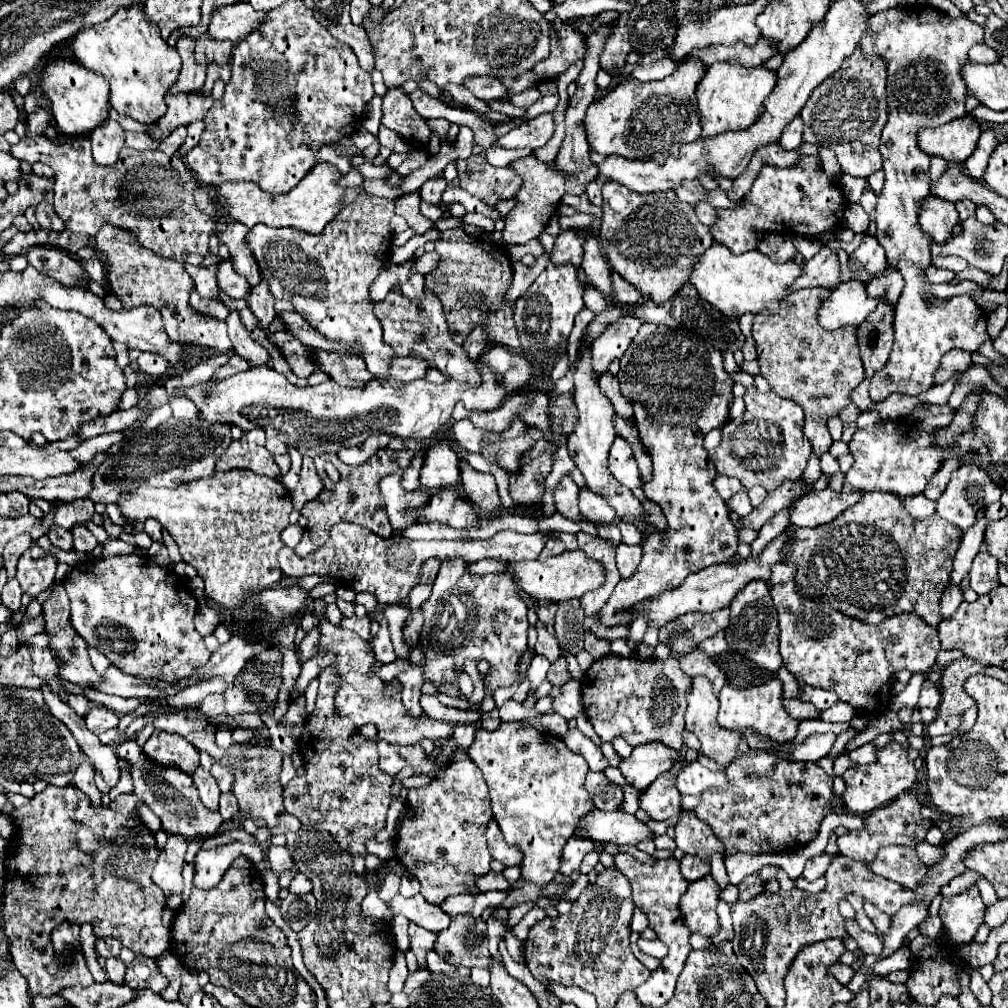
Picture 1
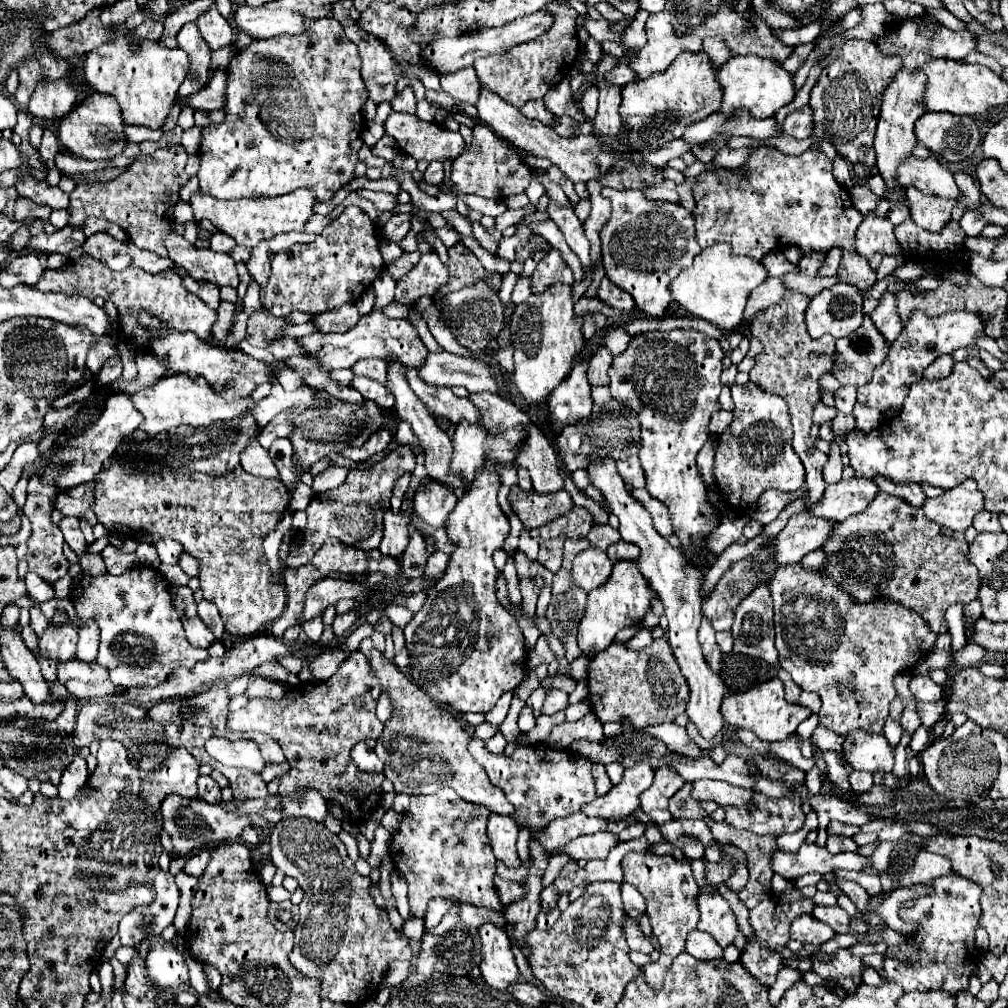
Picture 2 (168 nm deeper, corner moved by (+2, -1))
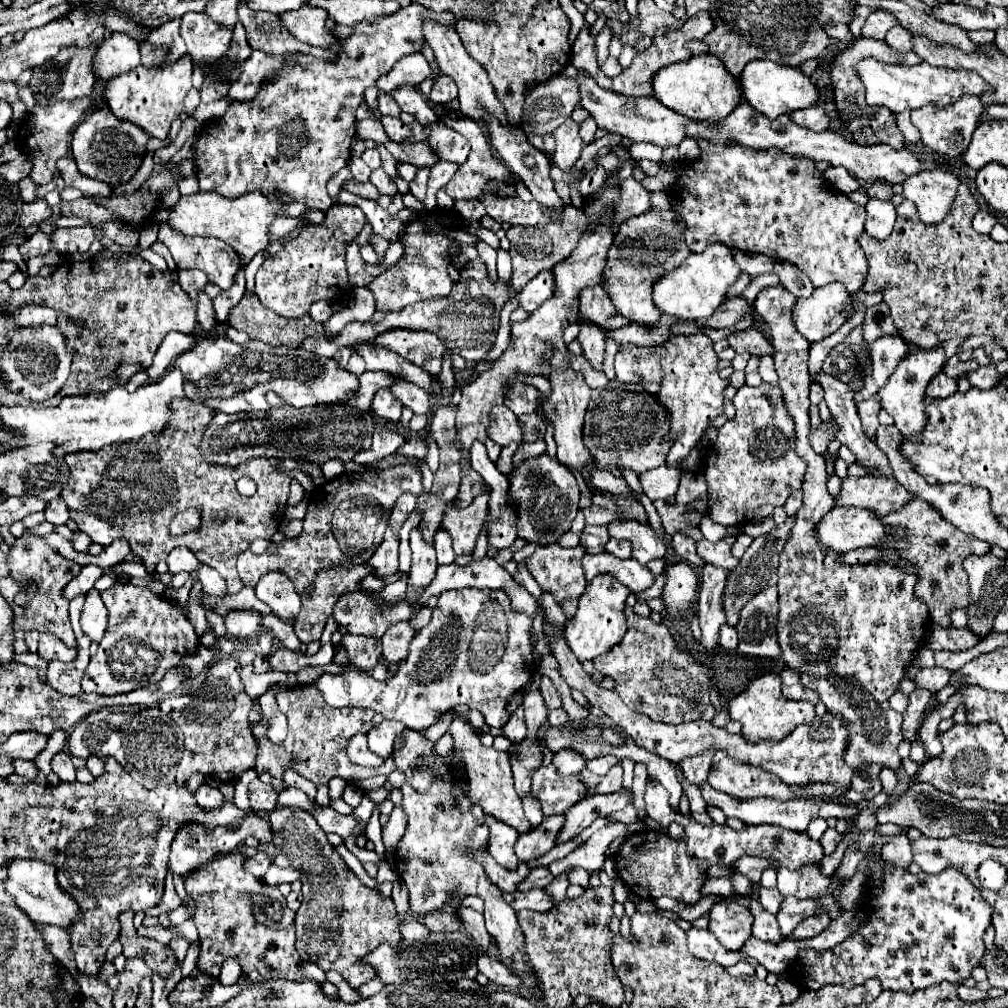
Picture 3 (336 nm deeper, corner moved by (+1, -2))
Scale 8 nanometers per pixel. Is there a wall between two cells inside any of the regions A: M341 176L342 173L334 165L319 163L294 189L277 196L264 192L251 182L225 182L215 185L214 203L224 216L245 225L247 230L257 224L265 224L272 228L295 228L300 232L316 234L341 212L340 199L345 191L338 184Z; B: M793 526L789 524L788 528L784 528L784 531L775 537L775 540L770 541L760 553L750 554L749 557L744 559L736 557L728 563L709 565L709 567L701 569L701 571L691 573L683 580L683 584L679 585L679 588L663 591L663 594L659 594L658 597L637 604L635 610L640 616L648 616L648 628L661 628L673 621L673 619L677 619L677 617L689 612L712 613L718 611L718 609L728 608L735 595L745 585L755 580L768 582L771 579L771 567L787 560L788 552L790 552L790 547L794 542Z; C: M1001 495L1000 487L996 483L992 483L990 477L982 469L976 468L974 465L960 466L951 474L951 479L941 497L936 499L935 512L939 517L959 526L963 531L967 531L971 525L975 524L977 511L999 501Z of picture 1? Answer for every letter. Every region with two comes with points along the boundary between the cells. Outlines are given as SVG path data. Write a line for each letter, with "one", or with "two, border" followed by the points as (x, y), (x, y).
A: one
B: one
C: one

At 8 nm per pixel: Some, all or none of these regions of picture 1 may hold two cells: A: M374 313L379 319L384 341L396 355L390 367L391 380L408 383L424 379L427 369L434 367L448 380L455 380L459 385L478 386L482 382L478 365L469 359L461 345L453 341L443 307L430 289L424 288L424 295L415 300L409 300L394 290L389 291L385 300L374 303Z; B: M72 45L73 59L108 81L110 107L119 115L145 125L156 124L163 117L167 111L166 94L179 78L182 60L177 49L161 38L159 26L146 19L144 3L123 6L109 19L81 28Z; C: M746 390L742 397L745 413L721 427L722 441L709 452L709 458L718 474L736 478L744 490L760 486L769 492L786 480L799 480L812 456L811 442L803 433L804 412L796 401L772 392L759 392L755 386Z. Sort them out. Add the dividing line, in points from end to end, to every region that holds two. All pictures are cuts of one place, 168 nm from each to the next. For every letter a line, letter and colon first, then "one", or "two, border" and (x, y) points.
A: two, border (396, 356), (420, 355), (430, 366)
B: one
C: one

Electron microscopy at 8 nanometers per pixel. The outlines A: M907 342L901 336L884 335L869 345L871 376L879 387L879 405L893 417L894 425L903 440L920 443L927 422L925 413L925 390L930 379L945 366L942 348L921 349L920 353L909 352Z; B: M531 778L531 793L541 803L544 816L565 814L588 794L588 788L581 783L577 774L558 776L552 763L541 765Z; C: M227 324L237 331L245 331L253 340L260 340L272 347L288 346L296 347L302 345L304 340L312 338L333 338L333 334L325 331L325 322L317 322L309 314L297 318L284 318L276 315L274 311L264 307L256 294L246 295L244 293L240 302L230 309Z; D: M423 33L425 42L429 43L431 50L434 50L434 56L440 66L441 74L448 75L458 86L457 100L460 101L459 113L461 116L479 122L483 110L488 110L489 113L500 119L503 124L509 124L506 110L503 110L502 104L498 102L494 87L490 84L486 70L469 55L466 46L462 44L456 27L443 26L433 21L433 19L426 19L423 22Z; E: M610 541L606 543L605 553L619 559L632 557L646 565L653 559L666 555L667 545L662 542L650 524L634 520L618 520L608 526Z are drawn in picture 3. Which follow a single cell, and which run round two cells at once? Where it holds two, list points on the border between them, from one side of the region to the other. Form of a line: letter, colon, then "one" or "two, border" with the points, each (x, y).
A: two, border (909, 352), (897, 365), (885, 384), (879, 388)
B: one
C: one
D: one
E: two, border (611, 538), (627, 540), (631, 546), (632, 556)

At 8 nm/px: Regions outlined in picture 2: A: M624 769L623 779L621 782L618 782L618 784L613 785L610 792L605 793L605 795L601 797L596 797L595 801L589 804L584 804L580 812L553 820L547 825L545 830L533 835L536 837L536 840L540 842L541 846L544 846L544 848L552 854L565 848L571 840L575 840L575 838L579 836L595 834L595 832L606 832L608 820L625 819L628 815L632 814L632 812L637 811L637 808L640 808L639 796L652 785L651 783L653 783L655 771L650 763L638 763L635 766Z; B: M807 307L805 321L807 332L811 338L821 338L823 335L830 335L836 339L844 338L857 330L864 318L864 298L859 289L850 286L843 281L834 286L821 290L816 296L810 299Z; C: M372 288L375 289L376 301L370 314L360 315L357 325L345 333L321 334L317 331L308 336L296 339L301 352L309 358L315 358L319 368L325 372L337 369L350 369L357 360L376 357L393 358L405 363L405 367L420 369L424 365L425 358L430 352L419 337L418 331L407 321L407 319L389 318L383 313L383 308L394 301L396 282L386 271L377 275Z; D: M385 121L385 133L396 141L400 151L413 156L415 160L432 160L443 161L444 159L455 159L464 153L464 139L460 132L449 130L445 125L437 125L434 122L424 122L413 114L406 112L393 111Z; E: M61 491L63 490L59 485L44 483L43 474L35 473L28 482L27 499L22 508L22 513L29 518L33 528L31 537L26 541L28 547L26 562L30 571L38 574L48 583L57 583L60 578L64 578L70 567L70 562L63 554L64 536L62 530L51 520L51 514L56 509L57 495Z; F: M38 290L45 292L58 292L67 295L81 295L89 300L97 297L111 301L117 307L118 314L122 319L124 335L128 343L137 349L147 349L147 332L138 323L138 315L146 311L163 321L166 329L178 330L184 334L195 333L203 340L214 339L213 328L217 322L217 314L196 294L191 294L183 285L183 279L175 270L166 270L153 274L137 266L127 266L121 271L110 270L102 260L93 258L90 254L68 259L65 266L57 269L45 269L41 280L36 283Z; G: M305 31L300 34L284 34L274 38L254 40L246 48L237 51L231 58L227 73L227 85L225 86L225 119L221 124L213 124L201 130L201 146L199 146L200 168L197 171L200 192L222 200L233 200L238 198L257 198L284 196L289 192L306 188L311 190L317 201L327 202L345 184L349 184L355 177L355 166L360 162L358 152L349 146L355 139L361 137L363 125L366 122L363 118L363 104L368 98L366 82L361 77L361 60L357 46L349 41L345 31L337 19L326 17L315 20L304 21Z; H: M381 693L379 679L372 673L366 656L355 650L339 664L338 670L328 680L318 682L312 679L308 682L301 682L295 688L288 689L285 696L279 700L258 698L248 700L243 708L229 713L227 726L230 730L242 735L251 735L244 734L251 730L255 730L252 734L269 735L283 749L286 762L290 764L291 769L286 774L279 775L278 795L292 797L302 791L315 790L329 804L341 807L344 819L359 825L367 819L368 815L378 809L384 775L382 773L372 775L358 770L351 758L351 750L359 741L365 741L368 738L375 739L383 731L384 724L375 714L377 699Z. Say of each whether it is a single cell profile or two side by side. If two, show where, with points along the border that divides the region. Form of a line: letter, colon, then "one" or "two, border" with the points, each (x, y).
A: two, border (581, 811), (591, 816), (603, 817), (607, 821)
B: one
C: one
D: one
E: one
F: one
G: one
H: one

